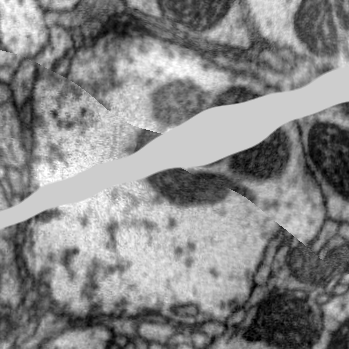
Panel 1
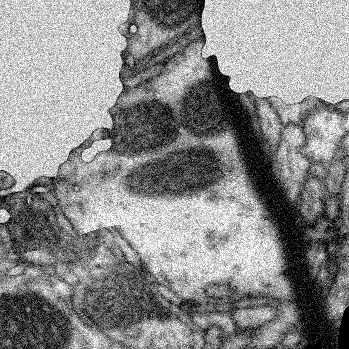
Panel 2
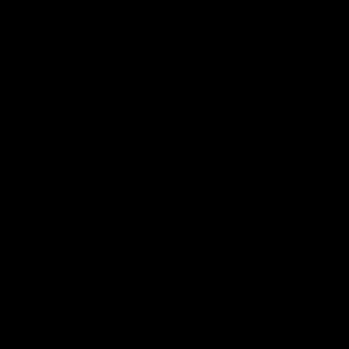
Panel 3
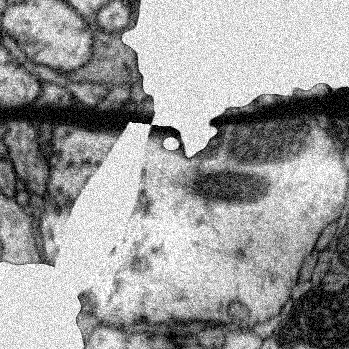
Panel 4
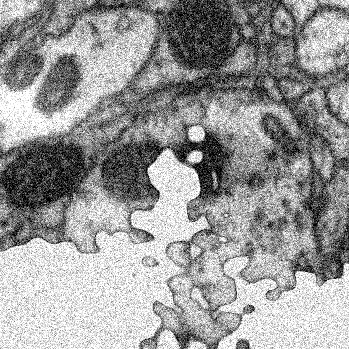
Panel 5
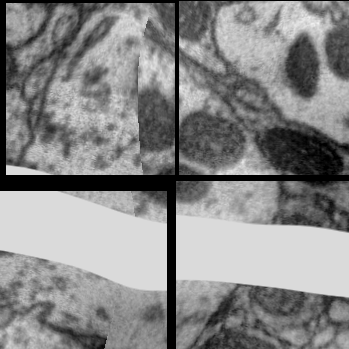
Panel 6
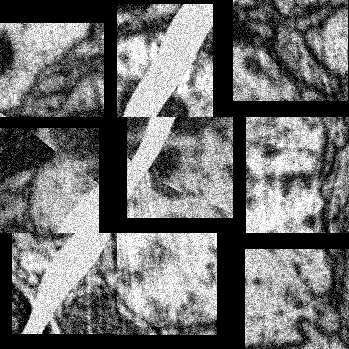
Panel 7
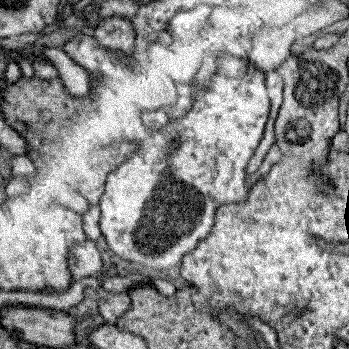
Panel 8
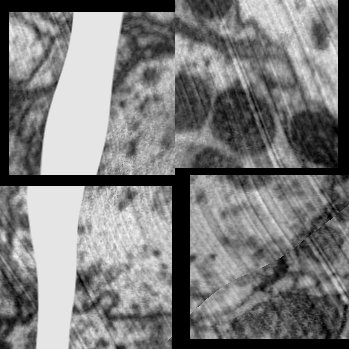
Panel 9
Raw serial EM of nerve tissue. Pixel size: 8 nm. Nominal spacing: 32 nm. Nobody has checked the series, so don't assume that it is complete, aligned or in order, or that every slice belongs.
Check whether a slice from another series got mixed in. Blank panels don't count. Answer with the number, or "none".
8

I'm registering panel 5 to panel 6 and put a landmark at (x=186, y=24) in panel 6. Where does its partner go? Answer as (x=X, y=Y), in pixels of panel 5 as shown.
(x=190, y=51)

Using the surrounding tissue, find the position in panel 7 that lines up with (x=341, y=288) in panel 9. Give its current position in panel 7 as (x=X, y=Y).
(x=32, y=268)

